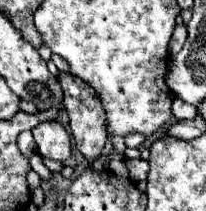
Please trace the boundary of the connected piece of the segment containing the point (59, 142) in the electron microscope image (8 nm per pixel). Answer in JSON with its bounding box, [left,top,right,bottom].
[32,121,72,161]

